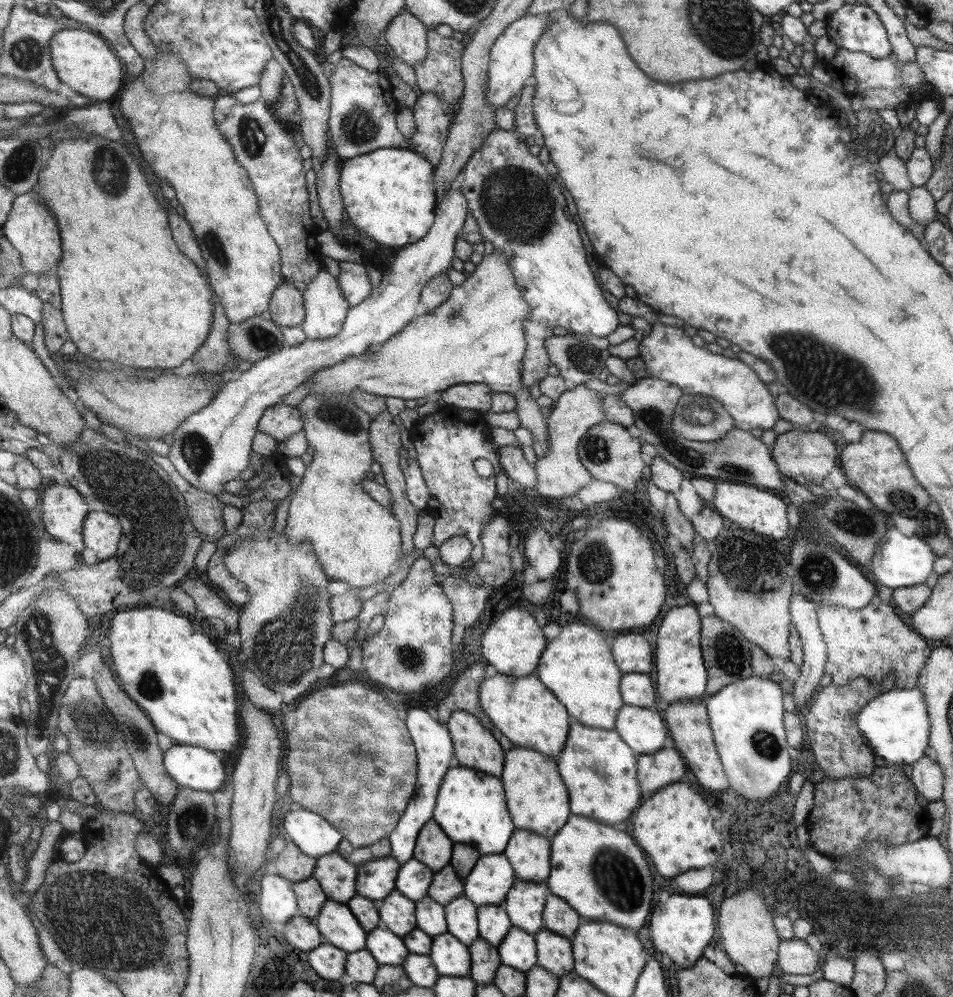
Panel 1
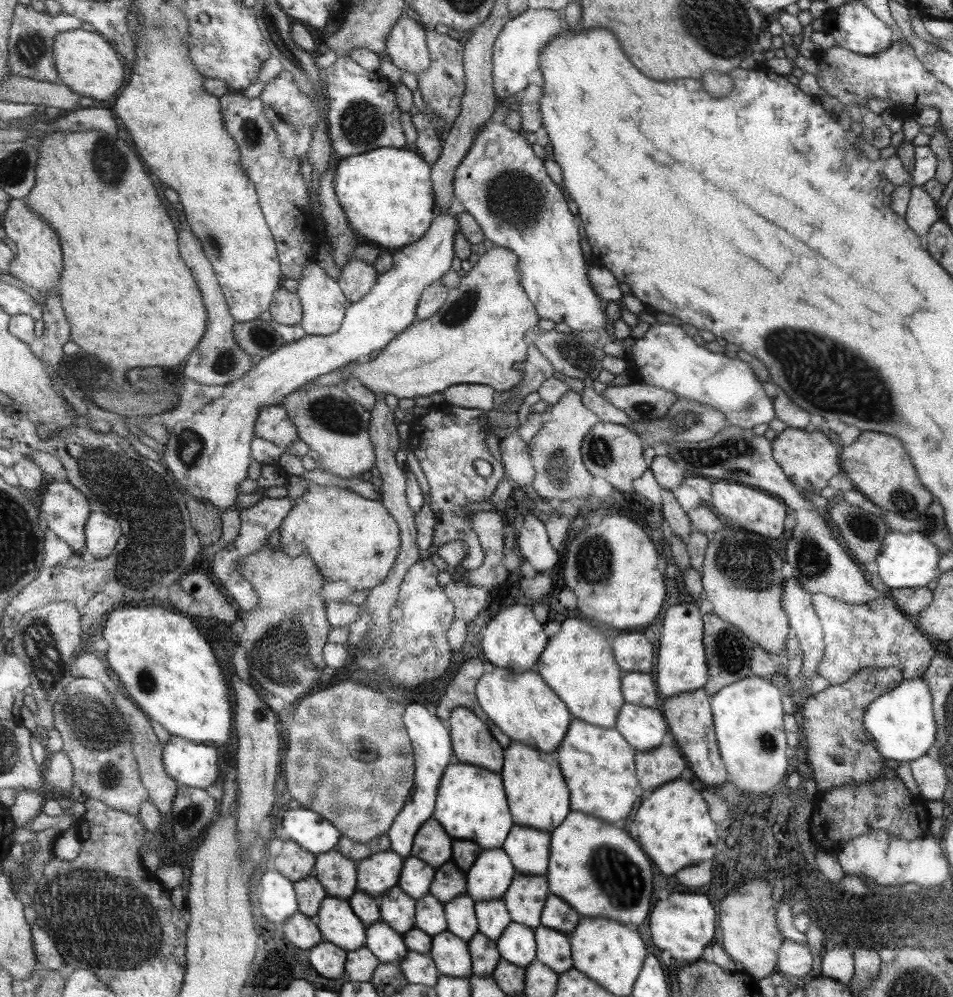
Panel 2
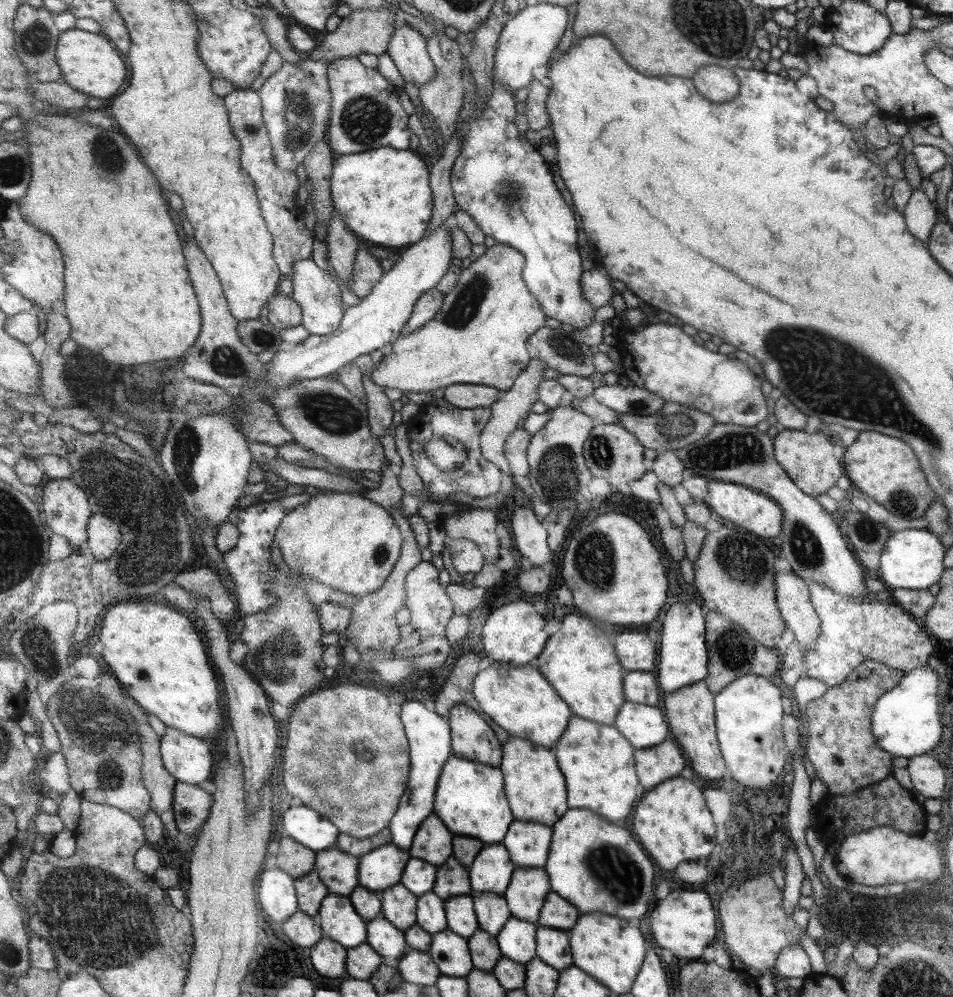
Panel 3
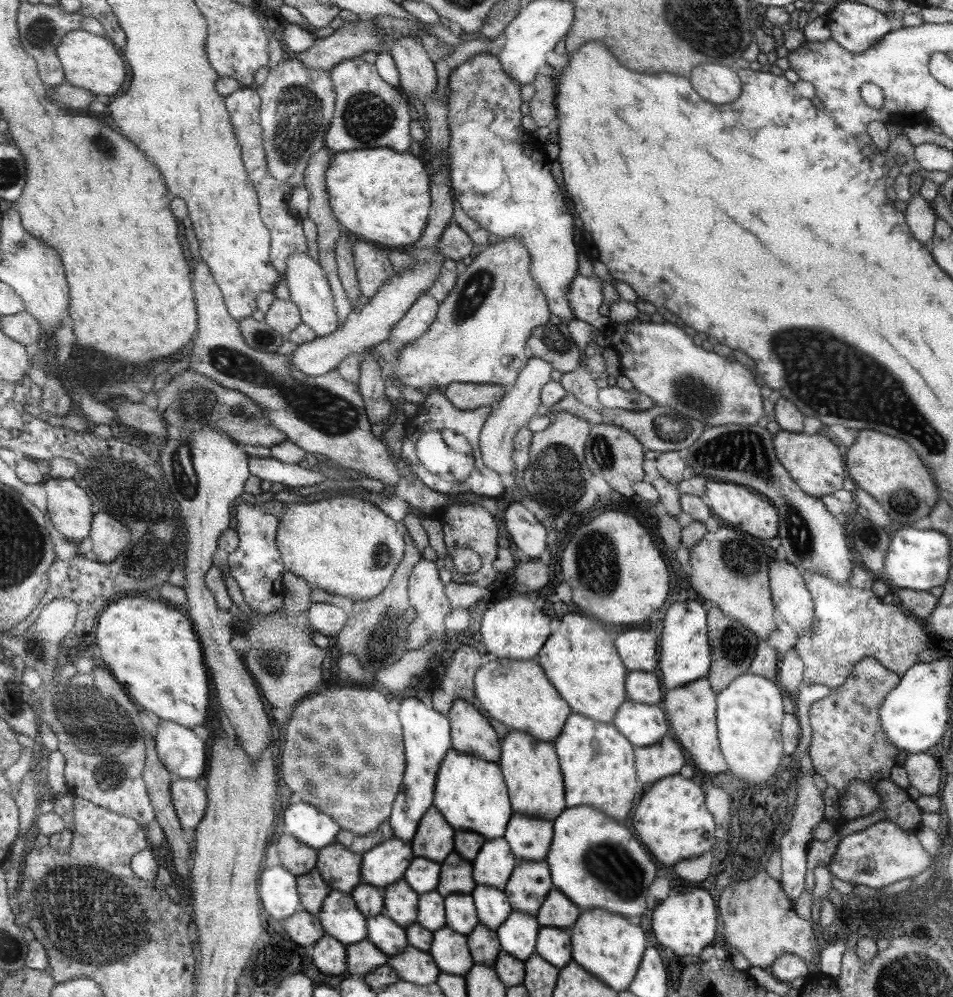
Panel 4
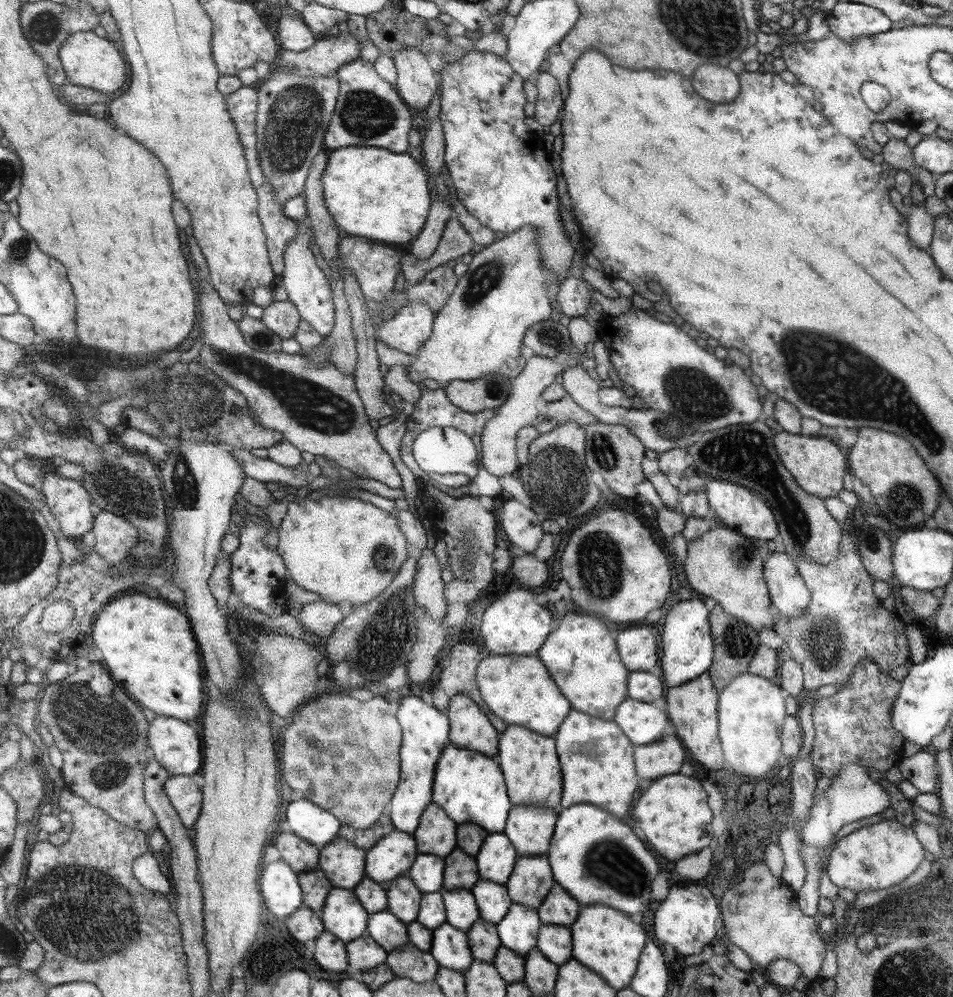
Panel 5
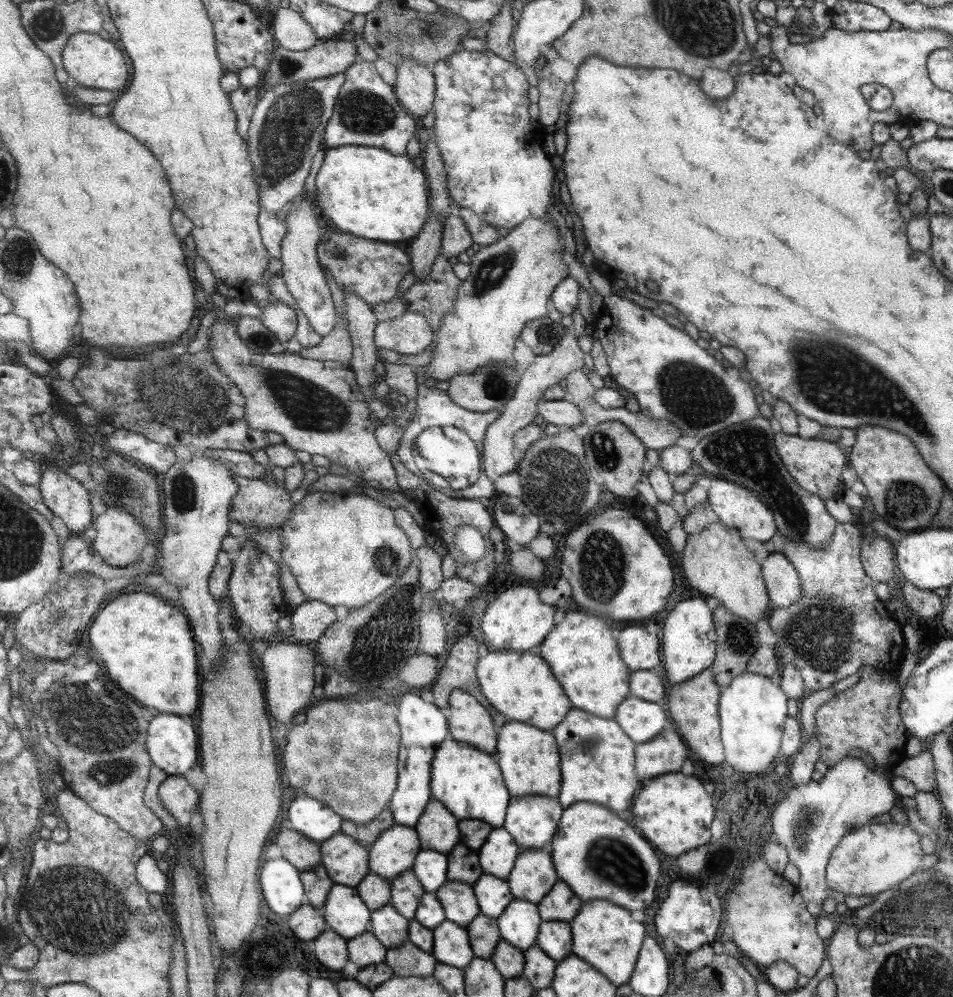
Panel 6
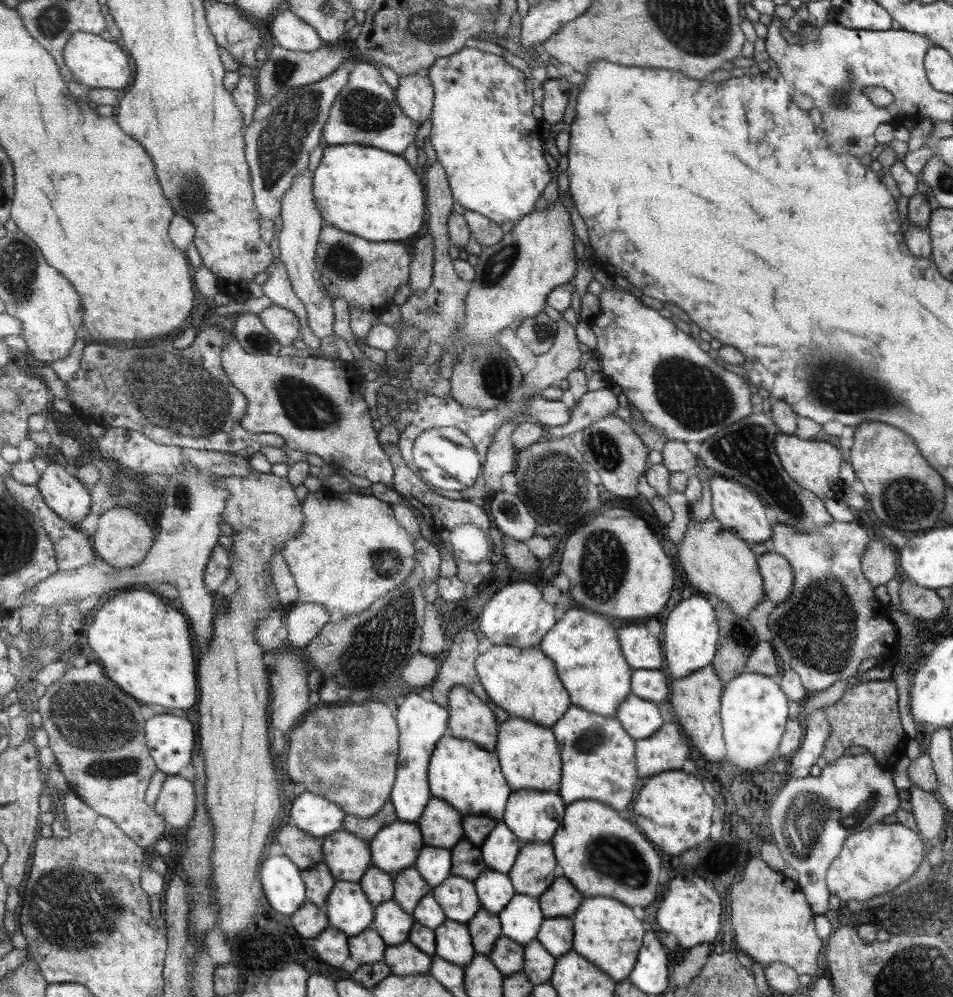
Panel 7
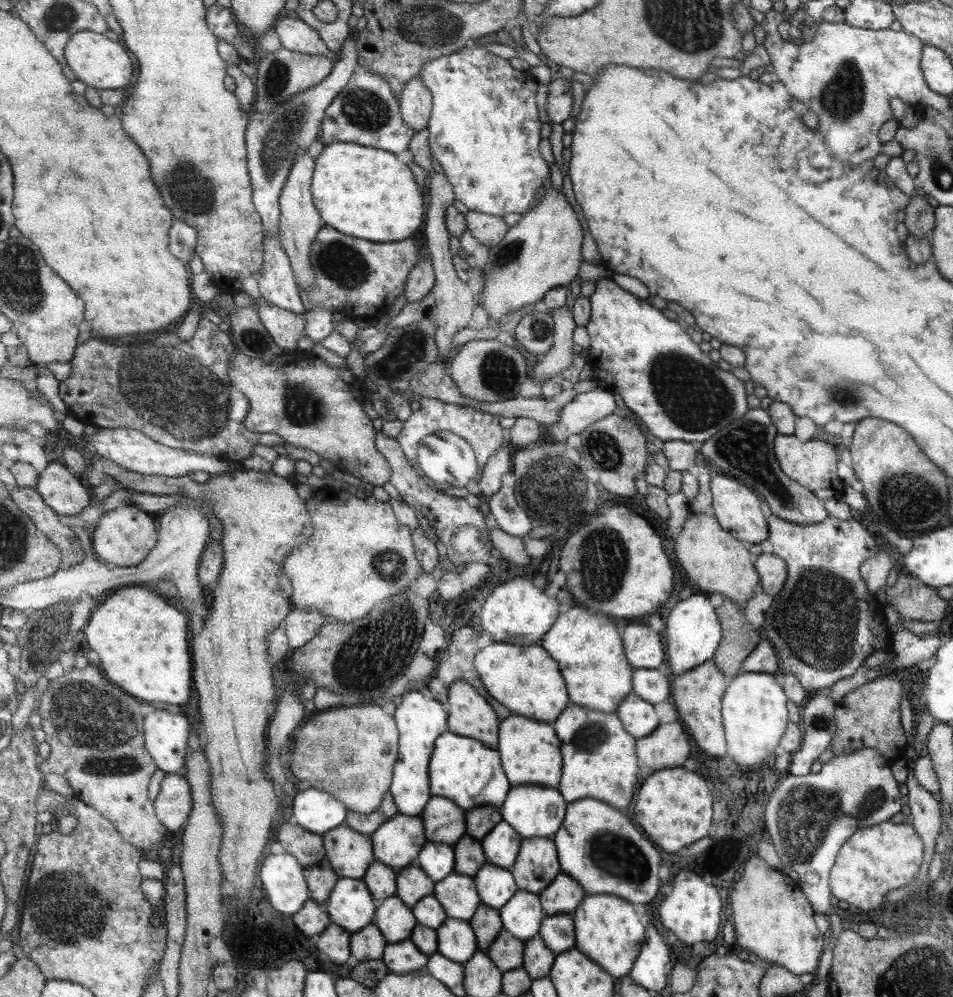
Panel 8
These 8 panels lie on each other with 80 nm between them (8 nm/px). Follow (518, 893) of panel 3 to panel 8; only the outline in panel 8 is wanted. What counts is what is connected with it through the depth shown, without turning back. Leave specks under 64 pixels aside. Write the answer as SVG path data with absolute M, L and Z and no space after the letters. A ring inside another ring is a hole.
M548 837L522 839L516 862L509 868L519 890L539 894L561 872L554 841Z

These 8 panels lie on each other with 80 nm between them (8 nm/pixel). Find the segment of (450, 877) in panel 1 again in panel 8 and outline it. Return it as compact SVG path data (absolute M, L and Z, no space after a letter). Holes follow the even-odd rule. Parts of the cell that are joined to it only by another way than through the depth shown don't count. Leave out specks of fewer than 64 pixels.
M467 833L454 845L456 850L456 871L475 877L488 862L483 843Z

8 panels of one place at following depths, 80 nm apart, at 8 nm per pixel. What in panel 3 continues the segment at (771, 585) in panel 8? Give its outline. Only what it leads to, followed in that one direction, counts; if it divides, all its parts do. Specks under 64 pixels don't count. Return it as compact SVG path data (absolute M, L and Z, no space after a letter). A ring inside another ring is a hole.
M775 571L774 591L777 598L778 612L784 626L795 635L795 640L797 640L796 642L801 646L802 650L809 650L815 640L817 640L817 634L819 634L820 629L819 618L814 612L813 605L811 605L810 593L806 582L792 571L785 574Z

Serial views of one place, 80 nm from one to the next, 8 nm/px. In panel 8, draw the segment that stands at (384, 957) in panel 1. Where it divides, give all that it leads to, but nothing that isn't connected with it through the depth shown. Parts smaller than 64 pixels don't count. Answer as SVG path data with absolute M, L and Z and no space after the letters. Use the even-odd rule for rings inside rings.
M397 894L379 903L375 924L382 929L389 943L410 940L418 923L413 909L407 906Z

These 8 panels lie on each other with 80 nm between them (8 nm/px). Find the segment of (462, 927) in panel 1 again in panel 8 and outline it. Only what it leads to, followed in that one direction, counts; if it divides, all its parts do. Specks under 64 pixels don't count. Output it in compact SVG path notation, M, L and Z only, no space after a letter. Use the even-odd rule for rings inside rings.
M457 871L436 883L434 895L445 907L448 918L459 920L470 921L483 903L475 877Z

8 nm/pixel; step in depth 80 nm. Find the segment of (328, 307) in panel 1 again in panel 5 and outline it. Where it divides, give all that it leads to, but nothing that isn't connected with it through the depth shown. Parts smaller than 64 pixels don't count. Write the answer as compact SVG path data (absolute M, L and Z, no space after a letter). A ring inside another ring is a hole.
M309 216L303 220L296 221L296 223L298 224L298 233L294 241L287 245L287 252L285 252L286 268L280 276L279 283L286 290L289 296L288 299L302 313L302 318L307 320L319 334L326 338L333 332L336 325L334 290L329 280L327 280L325 272L319 268L319 264L315 260L313 240L316 234Z

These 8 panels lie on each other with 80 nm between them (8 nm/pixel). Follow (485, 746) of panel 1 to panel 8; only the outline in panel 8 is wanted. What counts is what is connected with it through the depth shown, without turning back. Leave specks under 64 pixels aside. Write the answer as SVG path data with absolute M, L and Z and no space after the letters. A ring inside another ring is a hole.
M456 680L449 687L450 731L482 741L497 750L497 716L470 682Z

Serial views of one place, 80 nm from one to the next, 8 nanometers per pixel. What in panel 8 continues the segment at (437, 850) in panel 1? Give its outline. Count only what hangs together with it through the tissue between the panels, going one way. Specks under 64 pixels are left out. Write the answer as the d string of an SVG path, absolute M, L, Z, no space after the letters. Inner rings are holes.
M433 796L422 814L429 841L456 845L468 833L467 811L444 796Z

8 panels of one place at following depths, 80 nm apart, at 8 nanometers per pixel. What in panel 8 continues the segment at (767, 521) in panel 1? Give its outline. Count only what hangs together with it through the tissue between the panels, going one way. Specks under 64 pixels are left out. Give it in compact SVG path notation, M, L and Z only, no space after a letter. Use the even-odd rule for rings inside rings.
M720 473L710 480L710 491L712 494L710 513L717 518L724 530L748 544L757 544L767 538L768 528L765 528L765 520L759 510L759 498L751 492L751 489L747 490L746 485Z

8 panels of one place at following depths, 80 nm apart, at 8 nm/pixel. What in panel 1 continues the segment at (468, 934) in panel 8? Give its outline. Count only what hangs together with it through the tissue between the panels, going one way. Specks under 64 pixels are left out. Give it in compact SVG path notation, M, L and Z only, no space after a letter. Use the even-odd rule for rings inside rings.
M440 934L433 939L430 957L442 976L471 977L473 966L470 947L454 934Z

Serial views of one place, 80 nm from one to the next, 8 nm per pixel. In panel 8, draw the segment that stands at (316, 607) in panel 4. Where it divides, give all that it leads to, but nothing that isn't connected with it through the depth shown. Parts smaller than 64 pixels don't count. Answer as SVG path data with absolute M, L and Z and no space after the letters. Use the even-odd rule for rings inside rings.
M294 608L290 616L283 622L293 650L314 640L329 621L330 618L317 610L305 611Z

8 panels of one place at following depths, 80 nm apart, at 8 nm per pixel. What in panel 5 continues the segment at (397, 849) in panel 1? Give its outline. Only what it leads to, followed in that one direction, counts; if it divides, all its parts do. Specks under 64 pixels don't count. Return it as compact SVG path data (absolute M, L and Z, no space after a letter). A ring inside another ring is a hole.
M407 696L399 708L399 720L404 732L403 748L400 750L402 779L389 804L388 813L397 829L414 834L427 806L434 802L437 763L451 743L450 716L432 703L423 702L419 696Z

